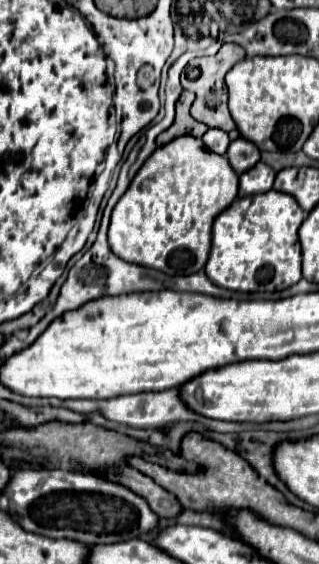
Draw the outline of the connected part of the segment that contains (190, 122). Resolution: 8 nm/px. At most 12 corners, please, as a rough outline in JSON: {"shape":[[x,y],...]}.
{"shape":[[192,92],[176,102],[176,120],[156,138],[158,146],[186,134],[202,138],[206,128],[190,116]]}

